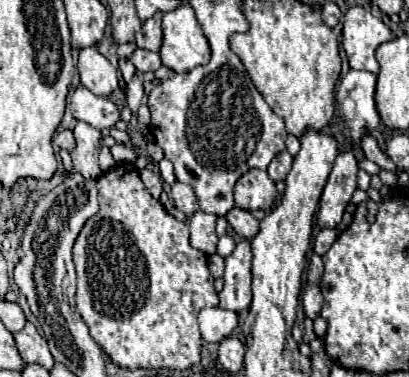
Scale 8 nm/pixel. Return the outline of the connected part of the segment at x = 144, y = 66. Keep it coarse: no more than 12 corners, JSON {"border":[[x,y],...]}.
{"border":[[136,48],[130,60],[140,72],[160,68],[158,52]]}

